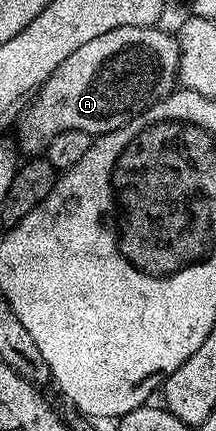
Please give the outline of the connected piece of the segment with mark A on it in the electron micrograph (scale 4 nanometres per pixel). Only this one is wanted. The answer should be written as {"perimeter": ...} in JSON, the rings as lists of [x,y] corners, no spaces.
{"perimeter":[[[150,25],[114,27],[114,31],[106,31],[106,35],[98,35],[98,39],[90,39],[90,43],[78,47],[70,59],[62,59],[62,63],[27,102],[28,110],[20,117],[19,148],[24,153],[28,152],[28,155],[40,155],[55,137],[62,135],[62,131],[77,129],[93,135],[109,133],[139,117],[163,97],[169,97],[178,85],[180,43],[173,34],[171,37],[166,30],[160,28]]]}

